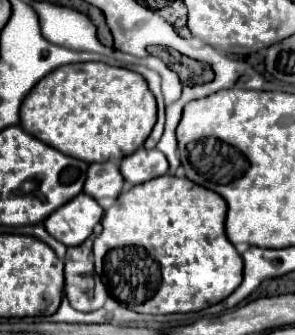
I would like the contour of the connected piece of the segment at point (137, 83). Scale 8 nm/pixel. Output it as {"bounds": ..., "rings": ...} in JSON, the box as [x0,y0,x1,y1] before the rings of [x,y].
{"bounds":[21,63,157,163],"rings":[[[75,63],[59,67],[43,77],[21,103],[21,127],[29,135],[35,135],[39,141],[45,141],[57,151],[85,163],[121,161],[123,157],[135,153],[149,137],[155,117],[157,103],[153,101],[153,93],[149,93],[145,79],[139,73],[123,67],[111,67],[107,63]]]}

